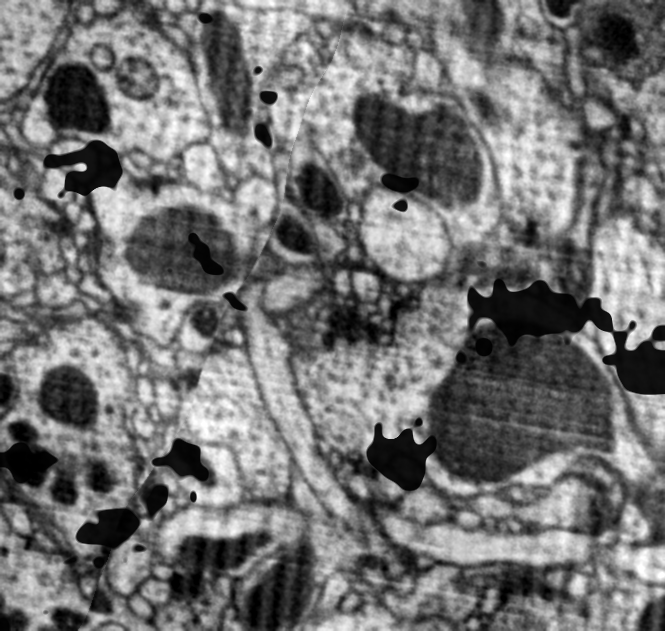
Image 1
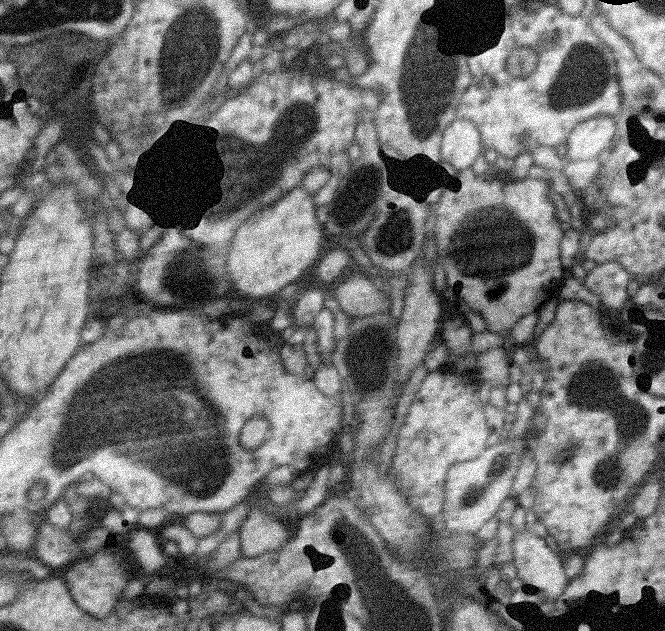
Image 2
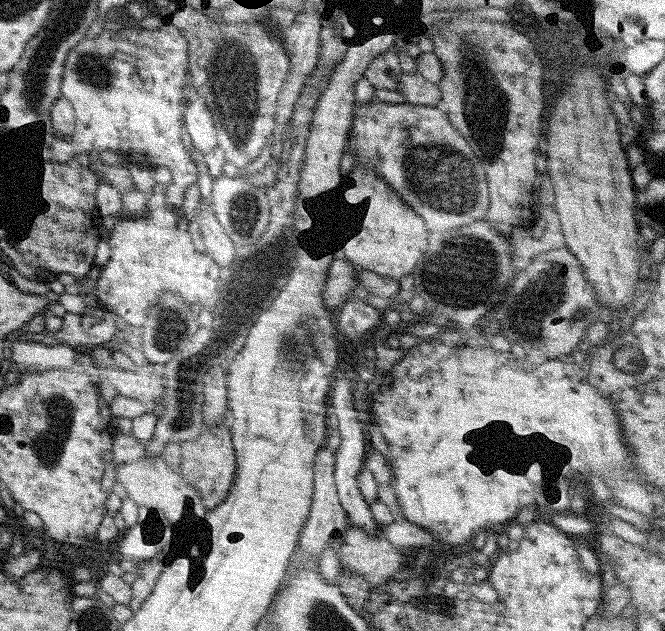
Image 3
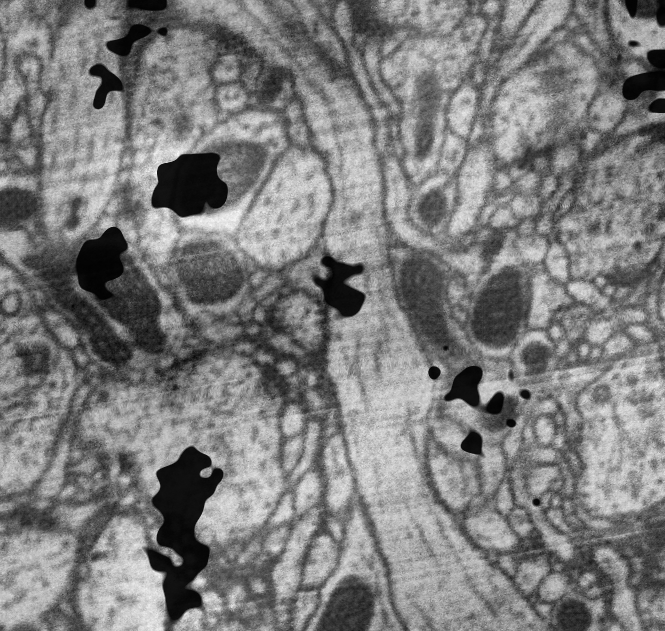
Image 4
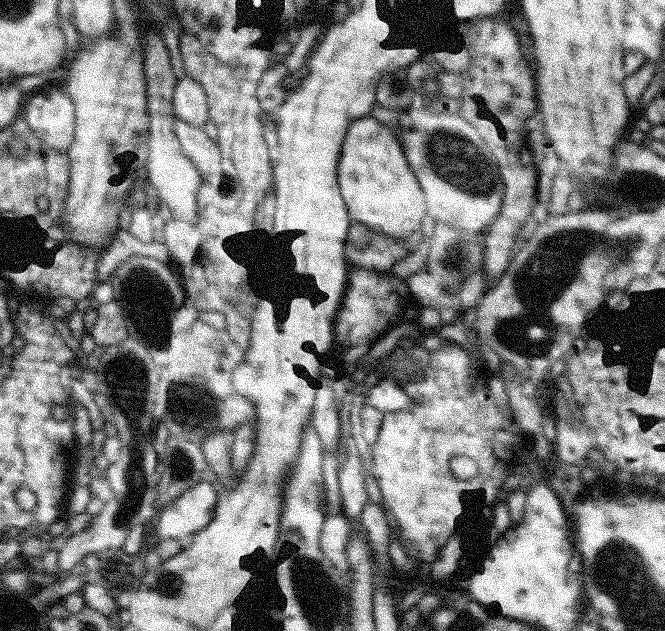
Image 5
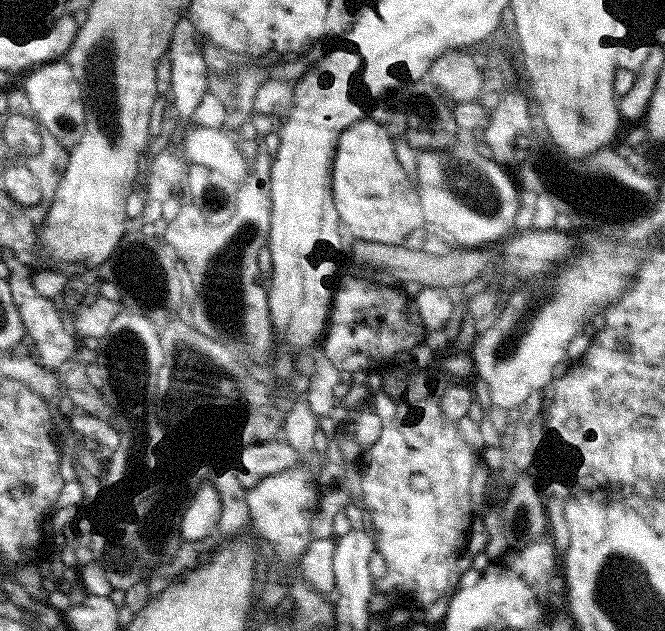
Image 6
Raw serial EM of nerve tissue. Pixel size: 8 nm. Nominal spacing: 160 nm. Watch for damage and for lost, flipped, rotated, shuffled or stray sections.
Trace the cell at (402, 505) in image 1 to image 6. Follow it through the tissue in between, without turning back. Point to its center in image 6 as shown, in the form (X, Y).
(317, 566)

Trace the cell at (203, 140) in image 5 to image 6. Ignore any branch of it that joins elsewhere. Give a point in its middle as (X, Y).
(214, 147)

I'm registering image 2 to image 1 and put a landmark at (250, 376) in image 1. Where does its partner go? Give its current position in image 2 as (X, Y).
(420, 392)

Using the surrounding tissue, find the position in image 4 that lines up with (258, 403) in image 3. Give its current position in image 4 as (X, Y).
(406, 403)

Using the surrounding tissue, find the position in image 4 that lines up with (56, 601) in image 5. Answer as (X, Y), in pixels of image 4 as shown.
(605, 585)

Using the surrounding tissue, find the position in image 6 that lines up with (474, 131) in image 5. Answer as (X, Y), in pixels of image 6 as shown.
(471, 147)

